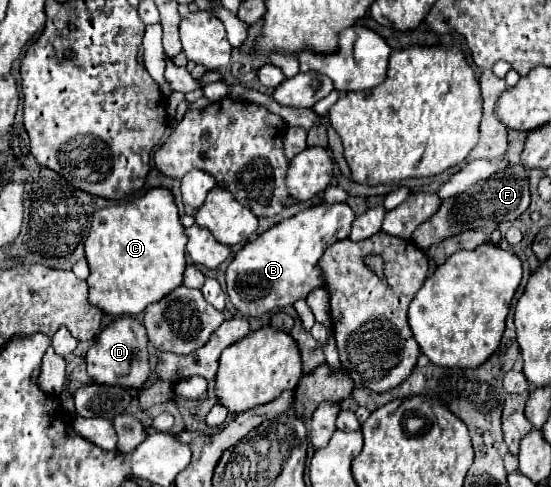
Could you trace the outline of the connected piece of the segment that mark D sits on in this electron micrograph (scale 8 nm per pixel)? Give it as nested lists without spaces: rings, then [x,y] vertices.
[[[132,316],[118,318],[100,332],[94,346],[86,352],[86,370],[90,378],[98,384],[112,384],[112,386],[118,384],[118,386],[138,388],[152,372],[148,364],[146,346],[148,346],[148,338],[144,324]]]

